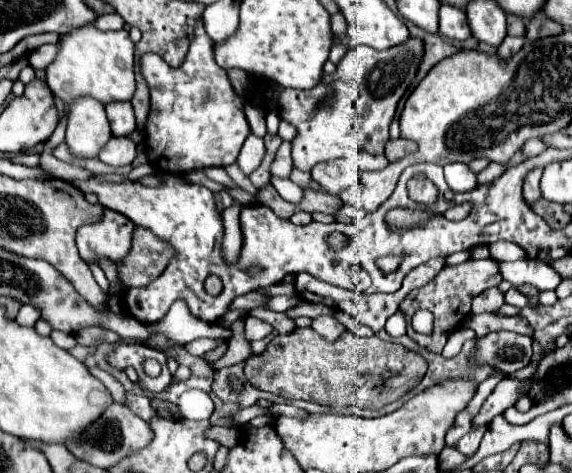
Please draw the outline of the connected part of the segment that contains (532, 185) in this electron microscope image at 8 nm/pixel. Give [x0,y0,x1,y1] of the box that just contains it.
[523,168,543,204]

